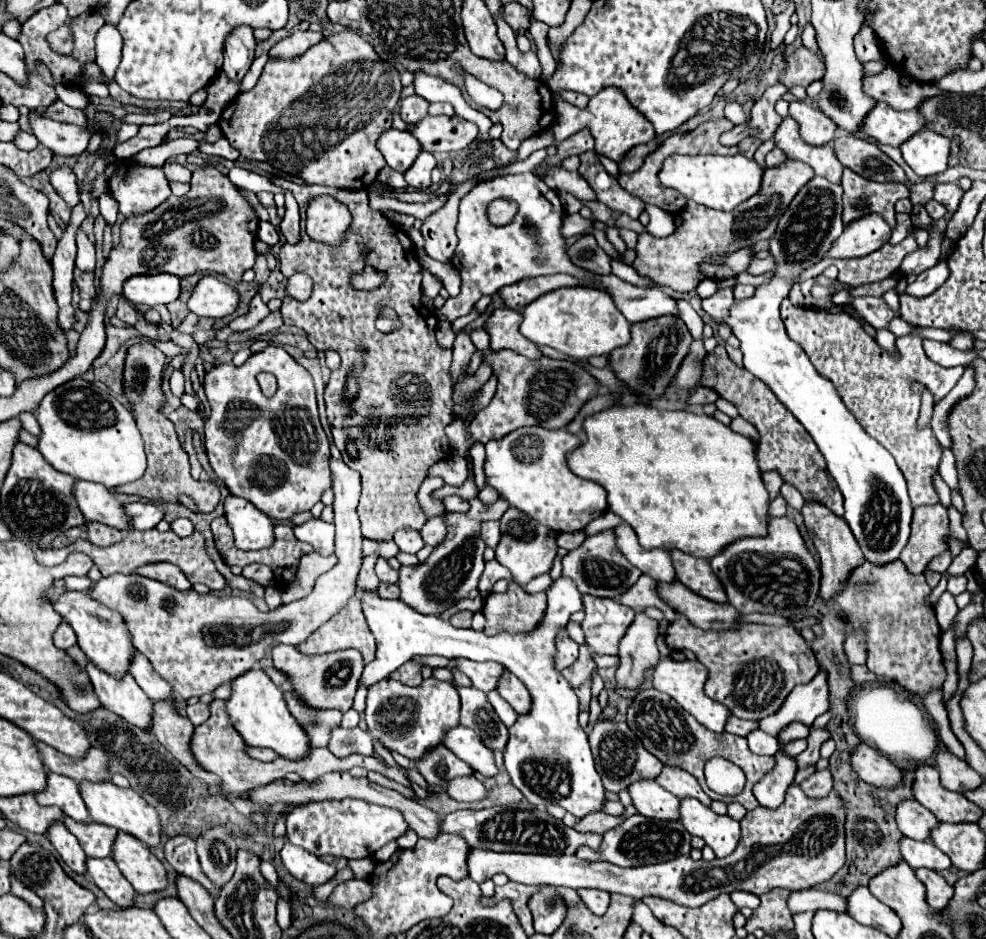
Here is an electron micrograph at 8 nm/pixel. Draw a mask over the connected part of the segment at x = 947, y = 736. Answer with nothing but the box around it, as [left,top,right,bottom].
[923,690,965,758]

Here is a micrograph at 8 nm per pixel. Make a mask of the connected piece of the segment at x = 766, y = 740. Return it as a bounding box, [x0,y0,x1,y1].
[747,730,779,756]

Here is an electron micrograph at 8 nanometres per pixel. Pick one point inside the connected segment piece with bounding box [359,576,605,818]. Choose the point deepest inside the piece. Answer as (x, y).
(547, 746)

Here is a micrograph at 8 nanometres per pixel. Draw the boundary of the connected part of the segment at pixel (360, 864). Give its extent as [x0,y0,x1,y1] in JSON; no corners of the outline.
[347,858,375,880]

